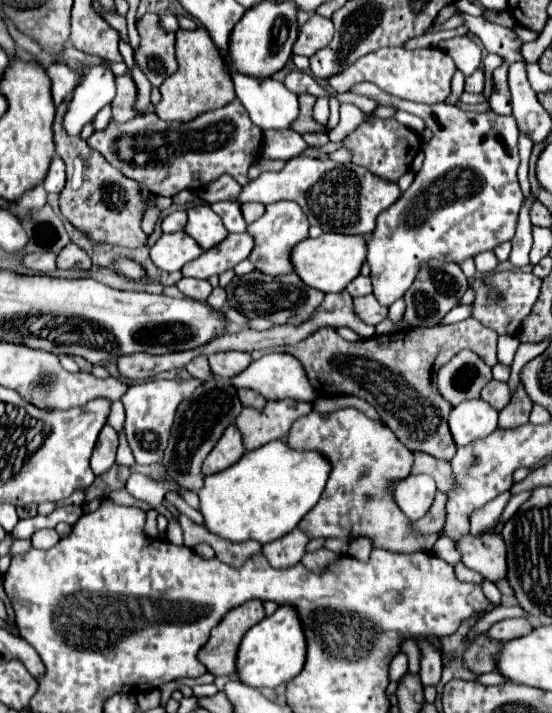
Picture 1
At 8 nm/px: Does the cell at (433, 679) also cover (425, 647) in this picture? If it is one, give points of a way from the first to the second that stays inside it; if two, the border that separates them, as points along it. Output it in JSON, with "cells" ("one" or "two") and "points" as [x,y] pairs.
{"cells":"one","points":[[436,669]]}

